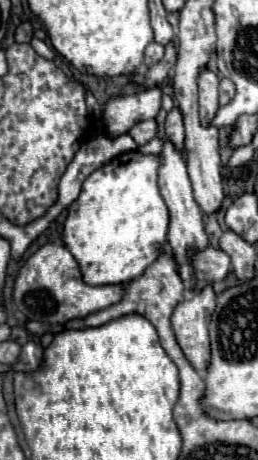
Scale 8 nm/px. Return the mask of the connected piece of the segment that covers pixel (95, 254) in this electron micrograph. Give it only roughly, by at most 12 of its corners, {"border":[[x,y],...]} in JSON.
{"border":[[158,156],[94,170],[62,240],[90,286],[158,258],[168,208]]}

